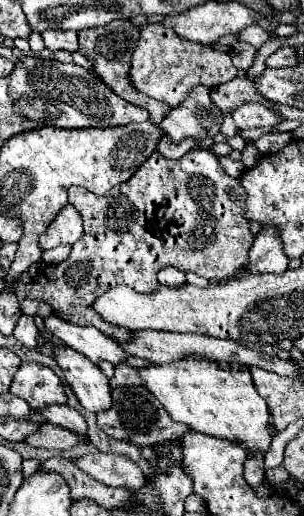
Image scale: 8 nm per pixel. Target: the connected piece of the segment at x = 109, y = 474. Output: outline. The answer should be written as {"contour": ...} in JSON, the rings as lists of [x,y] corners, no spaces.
{"contour":[[[93,452],[77,458],[77,464],[89,472],[95,480],[107,484],[107,486],[121,486],[127,490],[141,490],[147,484],[145,474],[141,468],[119,454],[105,454],[105,452]]]}

